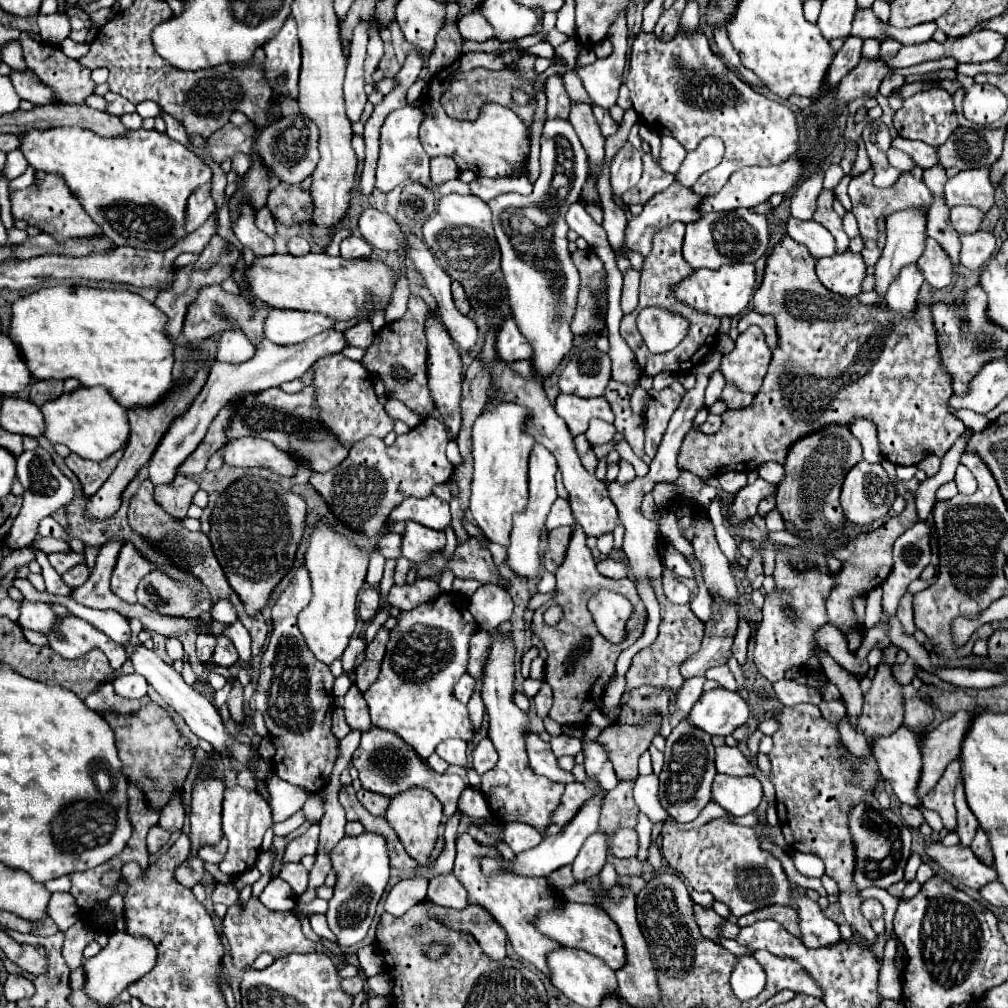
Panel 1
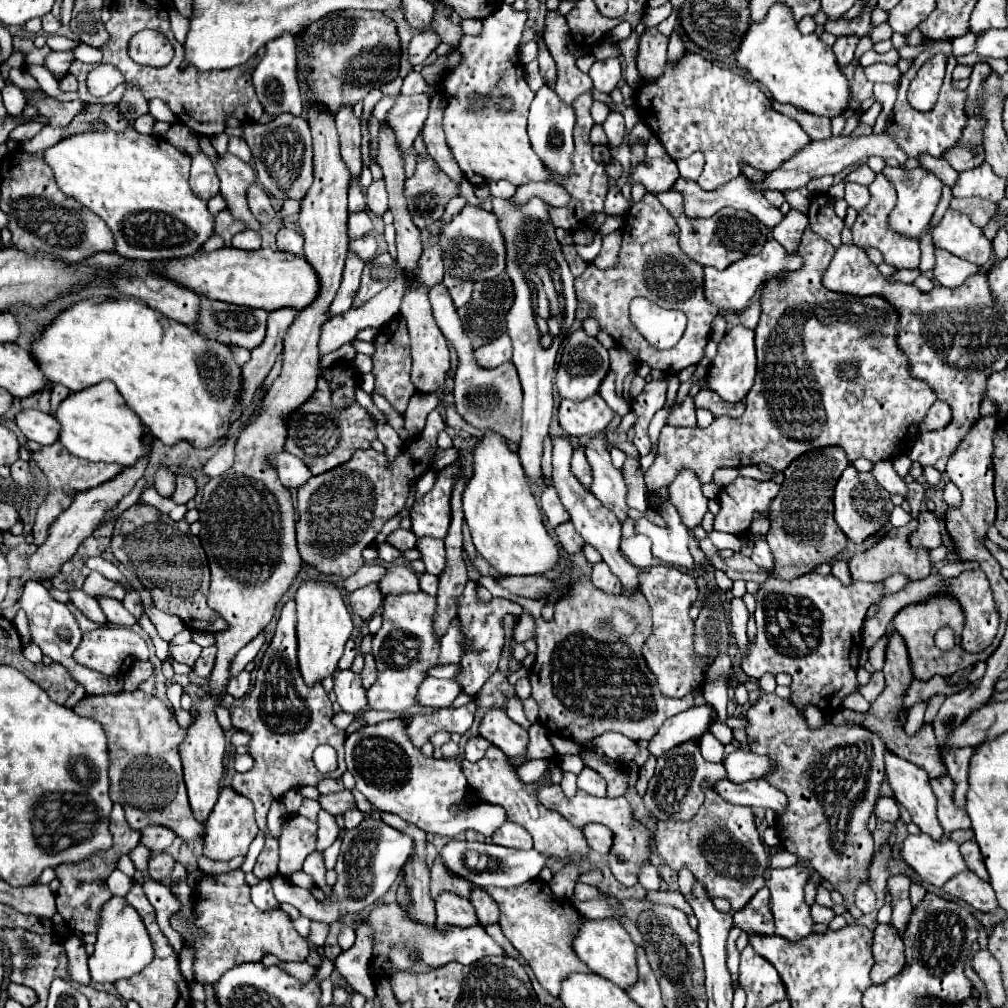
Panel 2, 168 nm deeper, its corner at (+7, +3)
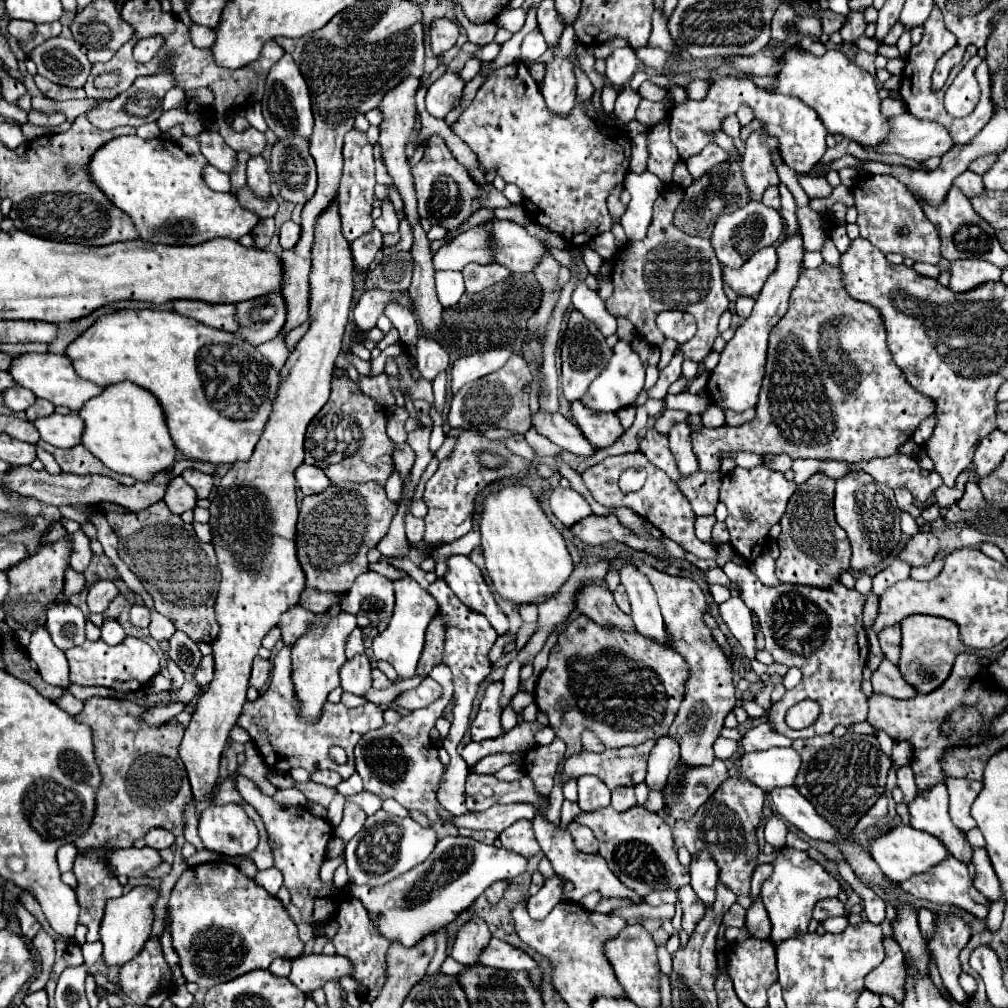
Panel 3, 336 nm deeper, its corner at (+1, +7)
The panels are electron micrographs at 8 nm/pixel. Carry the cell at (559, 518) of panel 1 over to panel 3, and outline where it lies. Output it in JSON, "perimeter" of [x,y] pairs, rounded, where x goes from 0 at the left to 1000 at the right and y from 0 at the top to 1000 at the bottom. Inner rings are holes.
{"perimeter":[[[550,484],[548,488],[546,488],[546,494],[544,494],[544,498],[546,498],[546,504],[548,504],[548,510],[560,520],[560,522],[567,522],[567,520],[571,520],[573,516],[577,516],[577,514],[581,514],[581,512],[585,512],[587,510],[587,506],[585,506],[585,502],[583,502],[583,498],[573,490],[573,488],[569,488],[567,484]]]}

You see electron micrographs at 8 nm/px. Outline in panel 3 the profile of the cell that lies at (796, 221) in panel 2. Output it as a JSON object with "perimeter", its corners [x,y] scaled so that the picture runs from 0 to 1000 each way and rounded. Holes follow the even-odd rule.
{"perimeter":[[[794,228],[788,230],[786,234],[778,234],[774,238],[770,250],[772,250],[772,264],[762,274],[756,290],[752,292],[746,313],[740,315],[740,319],[730,327],[728,335],[720,341],[718,349],[714,351],[712,363],[704,369],[700,389],[702,389],[702,395],[710,403],[714,403],[716,407],[724,405],[724,407],[730,407],[730,409],[738,409],[742,405],[748,405],[750,399],[752,399],[752,389],[754,389],[754,381],[756,381],[756,375],[758,375],[762,329],[782,308],[784,290],[788,288],[788,284],[792,280],[792,274],[794,274],[794,264],[796,264],[796,254],[798,254],[798,238],[796,238]]]}

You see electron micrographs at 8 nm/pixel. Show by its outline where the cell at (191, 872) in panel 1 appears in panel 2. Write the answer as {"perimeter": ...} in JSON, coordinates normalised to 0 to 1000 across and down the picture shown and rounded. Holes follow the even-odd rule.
{"perimeter":[[[165,845],[155,847],[147,853],[147,871],[159,873],[163,869],[169,869],[171,861],[173,861],[173,851],[169,847],[165,847]]]}

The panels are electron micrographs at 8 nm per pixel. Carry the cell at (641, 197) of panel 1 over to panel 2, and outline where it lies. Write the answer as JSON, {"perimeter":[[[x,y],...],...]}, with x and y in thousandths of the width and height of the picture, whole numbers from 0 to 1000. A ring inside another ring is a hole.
{"perimeter":[[[659,155],[659,157],[653,157],[653,163],[633,163],[627,175],[627,183],[637,181],[643,190],[659,190],[659,188],[665,188],[669,179],[673,177],[675,173],[673,173],[671,161]]]}

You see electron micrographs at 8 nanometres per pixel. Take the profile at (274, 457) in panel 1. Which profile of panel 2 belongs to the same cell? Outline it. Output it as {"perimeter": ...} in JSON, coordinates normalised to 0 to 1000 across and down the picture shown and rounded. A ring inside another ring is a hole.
{"perimeter":[[[278,448],[276,452],[272,452],[272,462],[276,464],[278,478],[284,484],[298,484],[310,472],[310,468],[304,464],[304,460],[300,460],[300,456],[290,452],[288,448]]]}

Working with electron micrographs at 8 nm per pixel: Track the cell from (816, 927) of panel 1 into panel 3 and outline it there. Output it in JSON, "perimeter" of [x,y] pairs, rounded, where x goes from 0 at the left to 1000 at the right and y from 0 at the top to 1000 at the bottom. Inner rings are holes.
{"perimeter":[[[776,841],[774,849],[768,853],[768,867],[756,877],[756,893],[760,905],[766,915],[764,933],[768,937],[792,931],[802,925],[802,915],[806,911],[806,903],[815,891],[831,890],[835,881],[829,871],[825,871],[810,853],[806,853],[800,845],[788,841]]]}

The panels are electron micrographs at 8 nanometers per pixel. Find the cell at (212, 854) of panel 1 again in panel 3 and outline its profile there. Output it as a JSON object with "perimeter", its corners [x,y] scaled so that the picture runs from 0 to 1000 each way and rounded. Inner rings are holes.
{"perimeter":[[[91,690],[83,694],[83,704],[75,710],[93,726],[93,746],[101,766],[91,821],[75,833],[79,843],[93,839],[129,841],[149,821],[163,821],[173,829],[183,827],[183,804],[192,796],[183,756],[177,750],[183,720],[177,716],[147,720],[141,714],[145,706],[147,702],[129,694]]]}

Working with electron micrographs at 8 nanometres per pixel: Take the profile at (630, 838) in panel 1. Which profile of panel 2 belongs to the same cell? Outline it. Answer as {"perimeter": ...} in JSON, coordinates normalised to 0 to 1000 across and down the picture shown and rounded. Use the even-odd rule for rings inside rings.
{"perimeter":[[[581,817],[577,821],[579,829],[581,829],[581,835],[587,843],[595,845],[595,847],[603,847],[605,841],[607,841],[607,825],[597,819],[597,817]]]}

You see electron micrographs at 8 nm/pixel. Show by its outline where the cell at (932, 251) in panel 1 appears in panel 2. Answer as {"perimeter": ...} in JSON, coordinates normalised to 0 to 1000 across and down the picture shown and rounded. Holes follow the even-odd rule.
{"perimeter":[[[929,248],[929,266],[927,266],[927,278],[933,284],[938,286],[950,286],[958,276],[966,274],[972,270],[974,264],[962,262],[954,256],[948,256],[946,252],[938,248]]]}

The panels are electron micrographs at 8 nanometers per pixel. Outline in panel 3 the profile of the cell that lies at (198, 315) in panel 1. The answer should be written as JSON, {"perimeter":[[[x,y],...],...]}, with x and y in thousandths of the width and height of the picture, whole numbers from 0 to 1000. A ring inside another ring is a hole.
{"perimeter":[[[278,290],[246,300],[236,300],[232,304],[236,317],[234,331],[238,331],[246,341],[256,343],[278,331],[282,323],[282,298],[278,298]]]}

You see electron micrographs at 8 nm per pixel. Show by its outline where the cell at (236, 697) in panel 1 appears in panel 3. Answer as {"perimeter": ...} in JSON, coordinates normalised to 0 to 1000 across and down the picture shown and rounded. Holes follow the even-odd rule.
{"perimeter":[[[254,651],[252,655],[252,663],[250,663],[250,671],[248,671],[248,681],[252,681],[254,685],[260,685],[266,677],[266,655],[260,655]]]}

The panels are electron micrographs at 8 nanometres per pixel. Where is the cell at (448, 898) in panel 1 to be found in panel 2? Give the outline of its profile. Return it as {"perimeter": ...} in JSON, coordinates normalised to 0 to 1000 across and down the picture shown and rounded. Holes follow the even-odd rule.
{"perimeter":[[[438,885],[433,891],[433,921],[446,921],[446,919],[472,919],[474,911],[468,897],[452,887]]]}

